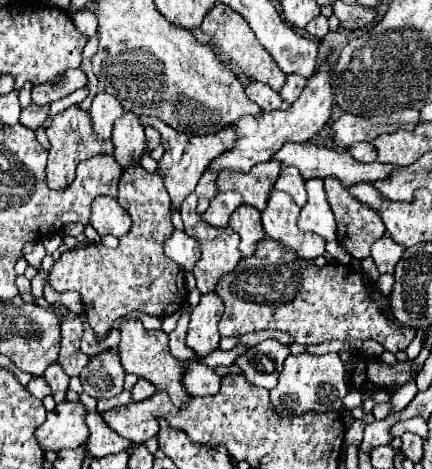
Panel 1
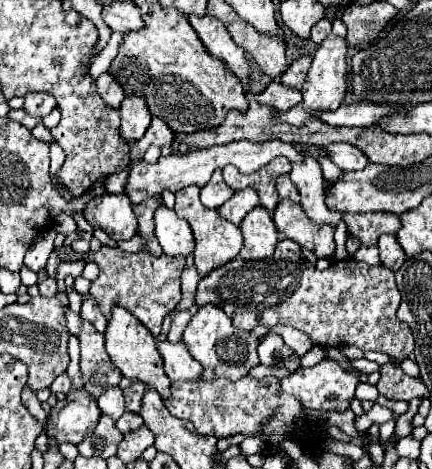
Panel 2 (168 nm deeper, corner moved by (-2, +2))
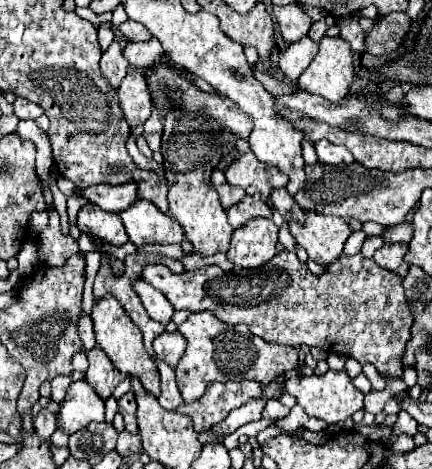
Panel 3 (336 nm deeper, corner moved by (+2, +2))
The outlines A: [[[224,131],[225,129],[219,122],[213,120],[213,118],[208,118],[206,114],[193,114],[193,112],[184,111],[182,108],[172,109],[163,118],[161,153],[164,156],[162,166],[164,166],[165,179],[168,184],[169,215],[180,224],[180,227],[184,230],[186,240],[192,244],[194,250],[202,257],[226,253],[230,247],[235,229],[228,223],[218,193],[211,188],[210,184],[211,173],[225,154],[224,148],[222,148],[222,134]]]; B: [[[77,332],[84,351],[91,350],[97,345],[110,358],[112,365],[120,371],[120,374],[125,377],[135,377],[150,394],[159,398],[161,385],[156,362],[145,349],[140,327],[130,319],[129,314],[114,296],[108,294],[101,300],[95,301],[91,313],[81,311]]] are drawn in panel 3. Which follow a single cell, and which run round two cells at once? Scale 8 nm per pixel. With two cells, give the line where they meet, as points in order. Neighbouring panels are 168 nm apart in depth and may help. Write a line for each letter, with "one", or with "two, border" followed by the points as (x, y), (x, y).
A: one
B: two, border (91, 313), (92, 328), (97, 344)

